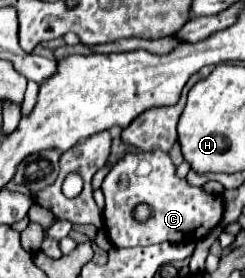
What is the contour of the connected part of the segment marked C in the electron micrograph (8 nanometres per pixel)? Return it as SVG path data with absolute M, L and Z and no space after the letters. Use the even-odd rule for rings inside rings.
M141 152L141 154L127 154L121 158L119 164L111 168L111 172L105 176L101 184L103 196L105 196L105 226L109 240L117 248L129 248L129 246L149 246L159 242L197 242L201 240L211 228L215 228L221 222L223 216L223 196L219 194L207 194L201 188L189 186L185 180L175 176L175 166L167 152ZM147 202L153 206L153 218L147 222L133 220L131 212L135 204Z

